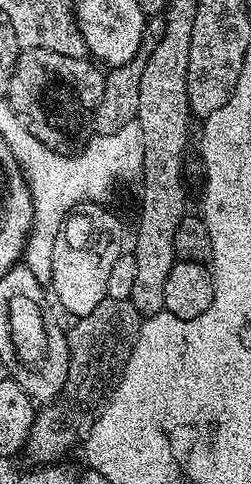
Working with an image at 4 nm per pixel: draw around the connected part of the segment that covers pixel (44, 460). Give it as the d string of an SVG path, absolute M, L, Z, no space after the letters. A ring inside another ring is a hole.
M106 298L91 310L91 314L76 317L72 321L73 329L68 329L69 338L69 369L67 370L67 382L63 386L60 396L56 400L46 403L45 408L33 417L33 425L29 431L29 441L23 449L24 455L29 455L29 460L36 466L53 466L72 450L80 445L88 436L91 426L103 414L103 410L109 404L113 393L117 390L117 383L121 381L121 373L125 370L125 363L129 360L129 354L133 350L141 332L142 317L135 310L130 300L110 300Z

